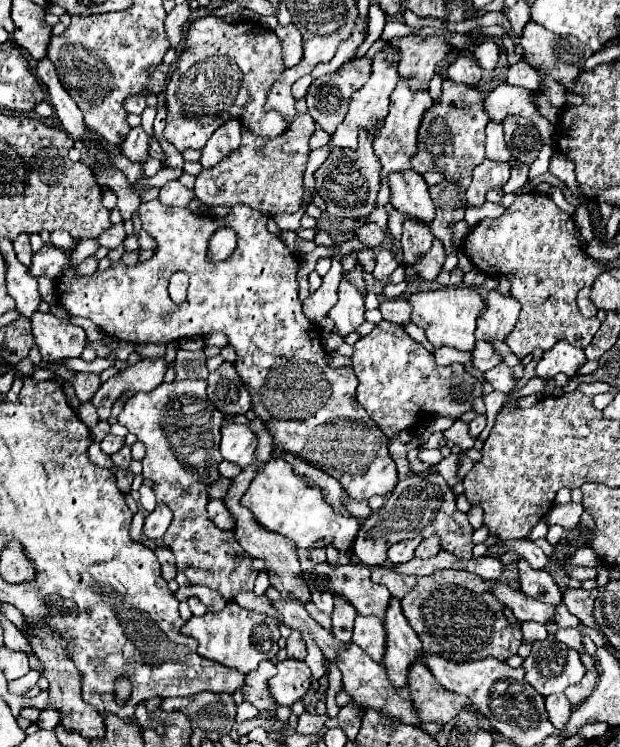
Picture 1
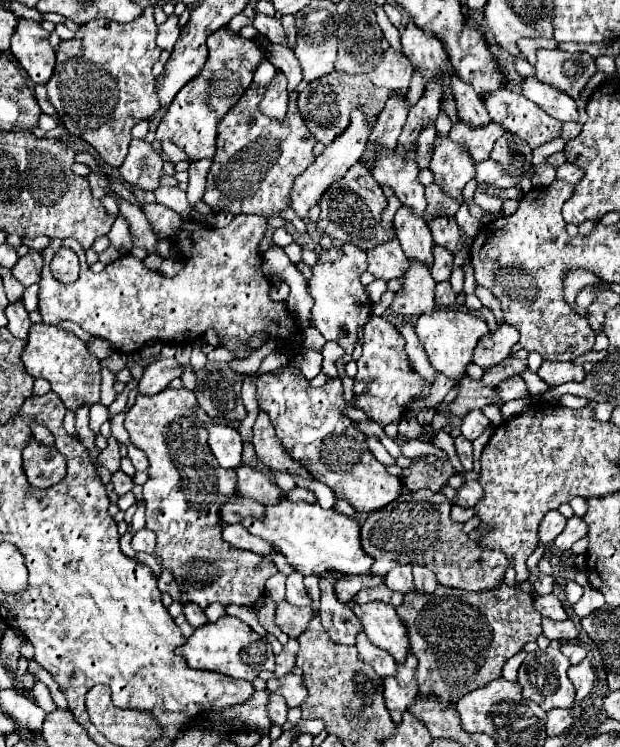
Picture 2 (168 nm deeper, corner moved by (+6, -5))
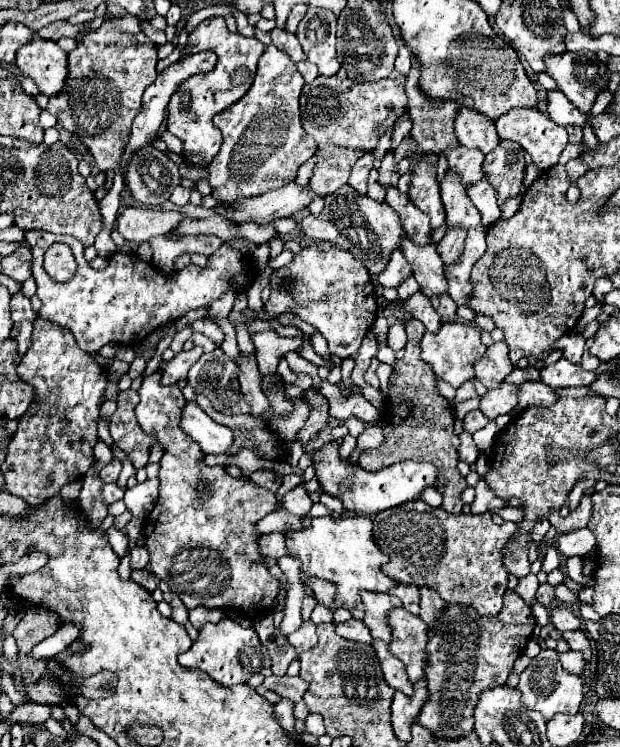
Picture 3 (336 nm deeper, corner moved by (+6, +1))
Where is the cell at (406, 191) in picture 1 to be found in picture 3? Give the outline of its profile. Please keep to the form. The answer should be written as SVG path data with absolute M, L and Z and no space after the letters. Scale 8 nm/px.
M403 237L403 255L413 265L413 277L421 287L421 293L431 297L439 297L447 293L447 279L441 265L441 257L437 257L435 245L413 245L407 237Z

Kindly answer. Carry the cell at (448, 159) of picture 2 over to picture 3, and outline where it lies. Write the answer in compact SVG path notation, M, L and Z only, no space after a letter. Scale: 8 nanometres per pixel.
M455 173L445 175L441 183L441 201L445 207L445 223L447 227L463 227L471 229L481 223L481 215L473 209L469 197L465 197L467 189L461 189L461 181L457 181Z

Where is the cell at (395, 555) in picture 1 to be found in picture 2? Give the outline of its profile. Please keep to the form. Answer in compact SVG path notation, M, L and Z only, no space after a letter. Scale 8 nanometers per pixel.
M399 563L395 569L391 569L385 577L385 585L393 591L409 593L413 589L413 575L409 563Z

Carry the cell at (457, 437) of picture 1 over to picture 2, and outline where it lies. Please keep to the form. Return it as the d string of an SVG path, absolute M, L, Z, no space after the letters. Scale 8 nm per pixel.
M463 435L455 437L455 449L457 449L457 455L461 459L461 465L465 471L471 471L473 469L473 447L471 447L471 441L467 441Z

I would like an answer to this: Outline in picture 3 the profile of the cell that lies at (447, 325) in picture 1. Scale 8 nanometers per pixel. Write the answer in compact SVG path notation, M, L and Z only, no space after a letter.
M443 323L439 333L435 333L435 335L425 333L423 335L421 359L427 365L431 365L435 377L439 377L439 379L447 381L449 385L453 385L455 389L459 389L465 381L475 377L473 365L481 359L485 349L487 347L481 343L481 329L477 325L469 325L469 323Z

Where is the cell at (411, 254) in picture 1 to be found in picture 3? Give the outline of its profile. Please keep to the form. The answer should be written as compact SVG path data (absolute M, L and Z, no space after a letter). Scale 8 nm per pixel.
M421 291L415 293L411 299L403 301L403 307L407 313L411 313L413 319L419 319L425 325L425 331L437 333L441 329L441 321L439 321L437 311L431 307L431 301Z

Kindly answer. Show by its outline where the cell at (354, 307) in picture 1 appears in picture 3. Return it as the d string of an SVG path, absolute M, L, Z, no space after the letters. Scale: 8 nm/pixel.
M313 243L303 247L299 253L293 253L289 265L275 269L269 277L271 297L265 303L265 311L271 317L277 317L285 311L299 315L305 323L311 323L327 339L331 355L347 359L353 355L363 337L371 331L377 315L377 295L365 267L345 249L339 249L331 243Z

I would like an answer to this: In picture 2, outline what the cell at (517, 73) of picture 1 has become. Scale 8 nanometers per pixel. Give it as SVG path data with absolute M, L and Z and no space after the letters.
M523 77L521 95L531 99L533 103L537 103L543 111L547 111L549 115L553 115L559 121L577 121L575 101L555 87L539 83L533 77Z

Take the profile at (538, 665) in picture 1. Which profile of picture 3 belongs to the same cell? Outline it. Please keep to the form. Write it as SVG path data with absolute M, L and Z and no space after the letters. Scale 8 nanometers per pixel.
M543 649L537 657L531 659L531 665L521 673L521 681L517 687L523 695L521 701L529 709L539 711L545 717L545 721L551 721L557 713L575 715L583 701L581 677L573 675L573 673L565 673L565 669L561 669L561 665L557 661L557 651L553 651L553 649Z

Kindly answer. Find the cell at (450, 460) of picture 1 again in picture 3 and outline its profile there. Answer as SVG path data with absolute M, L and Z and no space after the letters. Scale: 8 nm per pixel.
M479 481L477 487L475 487L477 495L475 495L475 501L471 505L471 513L487 513L491 509L503 509L507 507L503 499L499 499L495 495L495 491L485 483L485 481Z

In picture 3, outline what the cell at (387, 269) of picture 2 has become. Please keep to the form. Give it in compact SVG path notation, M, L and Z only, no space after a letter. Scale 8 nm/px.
M397 251L393 253L393 257L389 259L389 265L385 269L385 273L379 273L377 281L383 285L383 287L399 287L407 277L411 275L411 265L409 261L405 261L403 253Z

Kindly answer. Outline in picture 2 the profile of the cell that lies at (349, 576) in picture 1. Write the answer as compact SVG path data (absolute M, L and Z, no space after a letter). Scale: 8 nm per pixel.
M369 601L365 605L353 603L351 609L359 617L363 633L369 637L373 645L389 651L397 663L405 659L409 641L405 635L405 625L401 623L393 607L381 601Z

